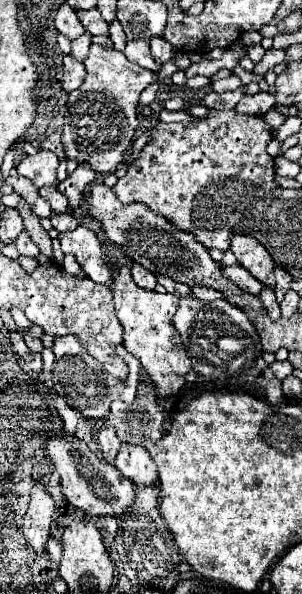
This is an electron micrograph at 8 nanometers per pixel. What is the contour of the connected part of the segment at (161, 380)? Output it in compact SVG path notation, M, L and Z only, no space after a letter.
M107 247L107 257L111 259L113 265L117 267L117 275L113 281L113 299L115 299L115 313L117 319L121 321L125 333L123 333L123 347L141 363L145 373L149 375L149 381L155 385L155 399L157 403L163 403L175 395L185 385L185 375L191 371L191 359L187 357L181 335L173 325L173 315L179 305L179 297L171 293L157 293L157 291L147 291L141 289L131 281L131 261L123 257L121 251L115 247Z

